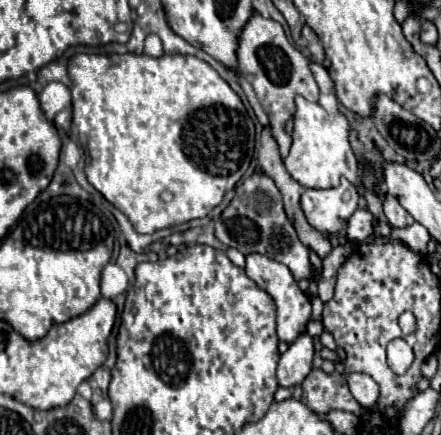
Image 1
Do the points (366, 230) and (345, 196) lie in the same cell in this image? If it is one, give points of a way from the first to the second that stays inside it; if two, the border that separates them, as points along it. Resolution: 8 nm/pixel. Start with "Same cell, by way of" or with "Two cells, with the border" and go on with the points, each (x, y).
Two cells, with the border (344, 231), (347, 227), (348, 219), (352, 216), (352, 213), (354, 213), (356, 209), (362, 207)

